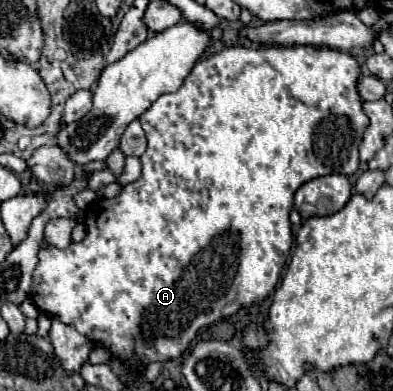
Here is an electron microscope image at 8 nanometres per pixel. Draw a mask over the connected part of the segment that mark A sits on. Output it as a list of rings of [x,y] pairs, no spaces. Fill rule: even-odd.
[[[238,45],[226,47],[220,53],[200,59],[178,91],[160,95],[150,105],[150,109],[144,111],[144,117],[140,117],[140,123],[148,137],[148,149],[140,157],[142,177],[134,183],[128,183],[118,197],[98,199],[86,209],[86,237],[82,241],[72,243],[66,249],[40,249],[40,261],[34,271],[30,293],[36,307],[48,315],[58,315],[64,323],[74,325],[82,335],[102,343],[104,347],[110,347],[114,355],[120,355],[120,359],[132,359],[136,355],[146,365],[152,361],[168,361],[180,357],[196,337],[200,327],[214,325],[222,317],[236,313],[240,307],[262,301],[276,287],[290,255],[292,229],[288,213],[294,205],[296,189],[314,177],[330,173],[352,175],[358,169],[358,145],[362,141],[364,129],[368,127],[368,117],[362,111],[362,97],[356,89],[360,75],[360,65],[350,53],[336,49],[318,49],[312,45],[268,49],[248,49]]]

